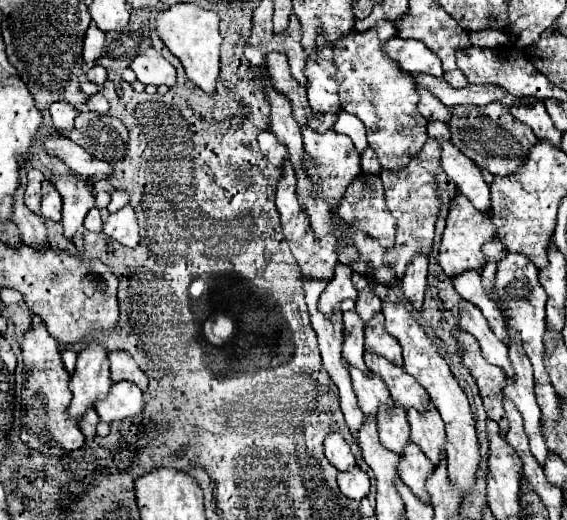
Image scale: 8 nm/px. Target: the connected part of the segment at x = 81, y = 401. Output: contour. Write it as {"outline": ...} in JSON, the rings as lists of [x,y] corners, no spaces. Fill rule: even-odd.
{"outline":[[[91,342],[79,356],[77,366],[71,376],[69,388],[73,392],[73,400],[65,410],[69,420],[79,420],[85,416],[89,408],[95,406],[97,400],[105,400],[113,382],[109,376],[109,360],[105,348]]]}

